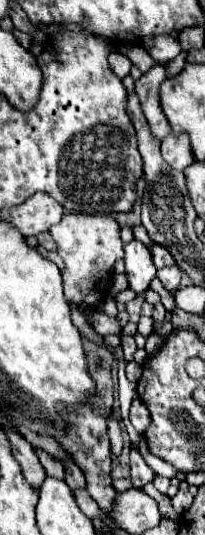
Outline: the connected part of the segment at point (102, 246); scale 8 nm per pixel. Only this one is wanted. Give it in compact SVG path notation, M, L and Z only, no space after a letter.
M65 214L59 224L49 230L59 246L59 256L65 260L63 288L65 298L71 304L77 304L81 310L93 308L108 289L111 280L111 268L117 260L123 258L123 244L119 236L119 224L111 216L101 214Z

